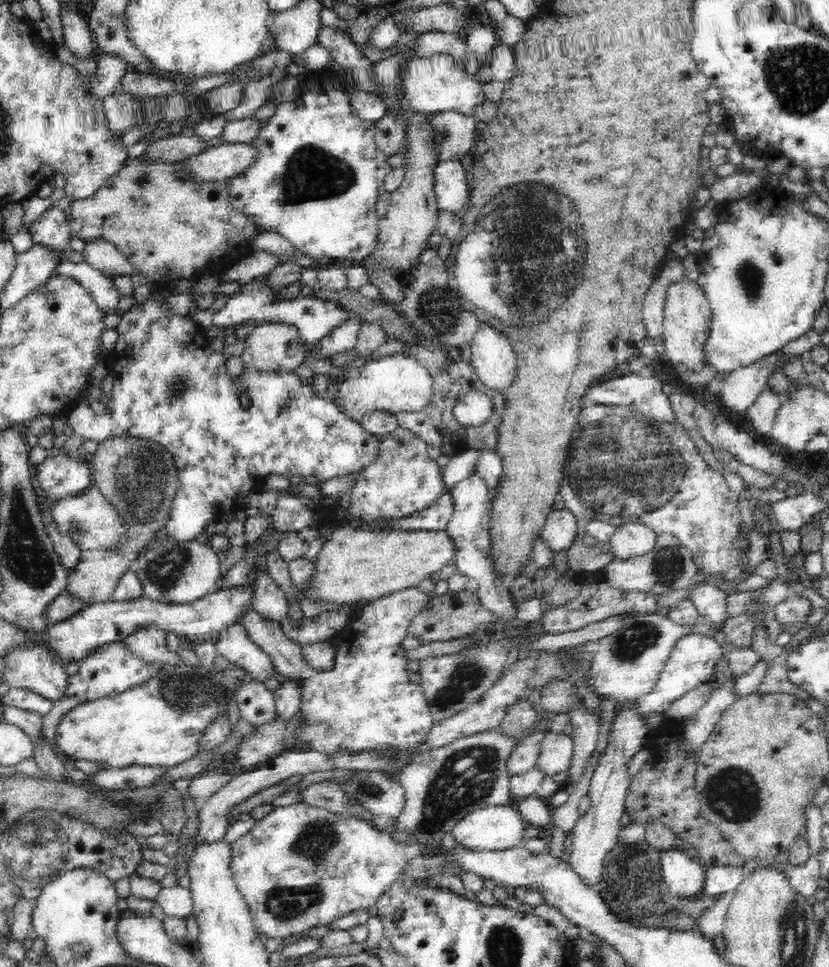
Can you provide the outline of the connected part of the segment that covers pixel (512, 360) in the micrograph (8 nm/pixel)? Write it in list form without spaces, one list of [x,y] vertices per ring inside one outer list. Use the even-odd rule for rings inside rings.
[[[481,322],[466,351],[474,372],[488,388],[500,392],[508,388],[516,376],[516,358],[505,336]]]

